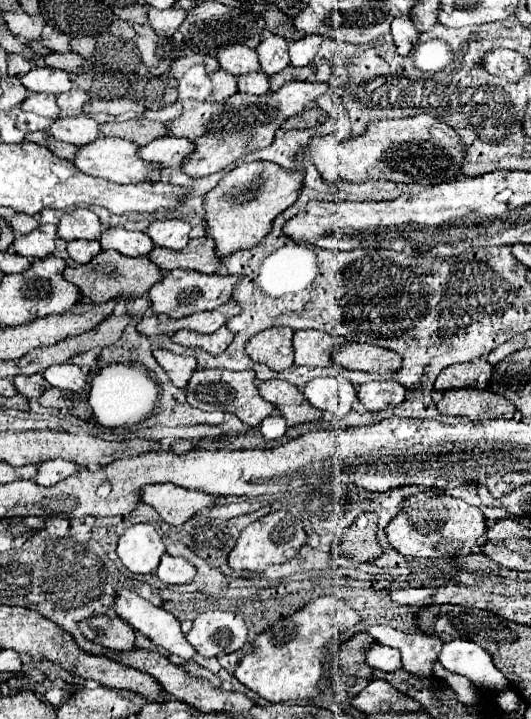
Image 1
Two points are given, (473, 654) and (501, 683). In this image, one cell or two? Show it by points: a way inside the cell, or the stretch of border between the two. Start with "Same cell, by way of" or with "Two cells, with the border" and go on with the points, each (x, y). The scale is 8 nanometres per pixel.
Same cell, by way of (486, 670)

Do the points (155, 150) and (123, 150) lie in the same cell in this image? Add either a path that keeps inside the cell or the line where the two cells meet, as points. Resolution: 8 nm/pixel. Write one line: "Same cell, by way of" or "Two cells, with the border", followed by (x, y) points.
Two cells, with the border (139, 146), (137, 152), (138, 157), (141, 157), (142, 161), (145, 161), (146, 163), (155, 164), (155, 166), (161, 168)

